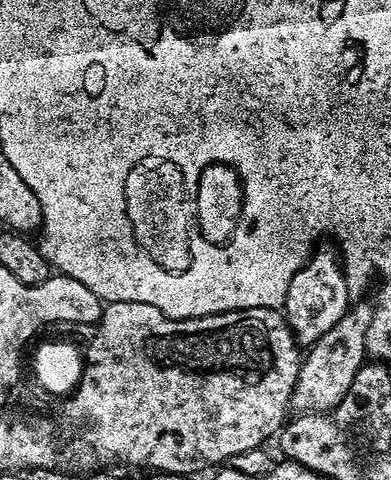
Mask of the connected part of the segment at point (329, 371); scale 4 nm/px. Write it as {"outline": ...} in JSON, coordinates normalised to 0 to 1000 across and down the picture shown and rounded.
{"outline":[[[905,633],[877,656],[877,665],[867,665],[867,673],[857,673],[857,681],[847,681],[847,690],[836,690],[836,698],[826,698],[826,706],[816,706],[808,719],[777,738],[739,833],[742,854],[752,863],[839,860],[882,829],[908,781],[939,752],[934,708],[944,696],[944,677],[954,671],[954,648],[951,633]]]}

